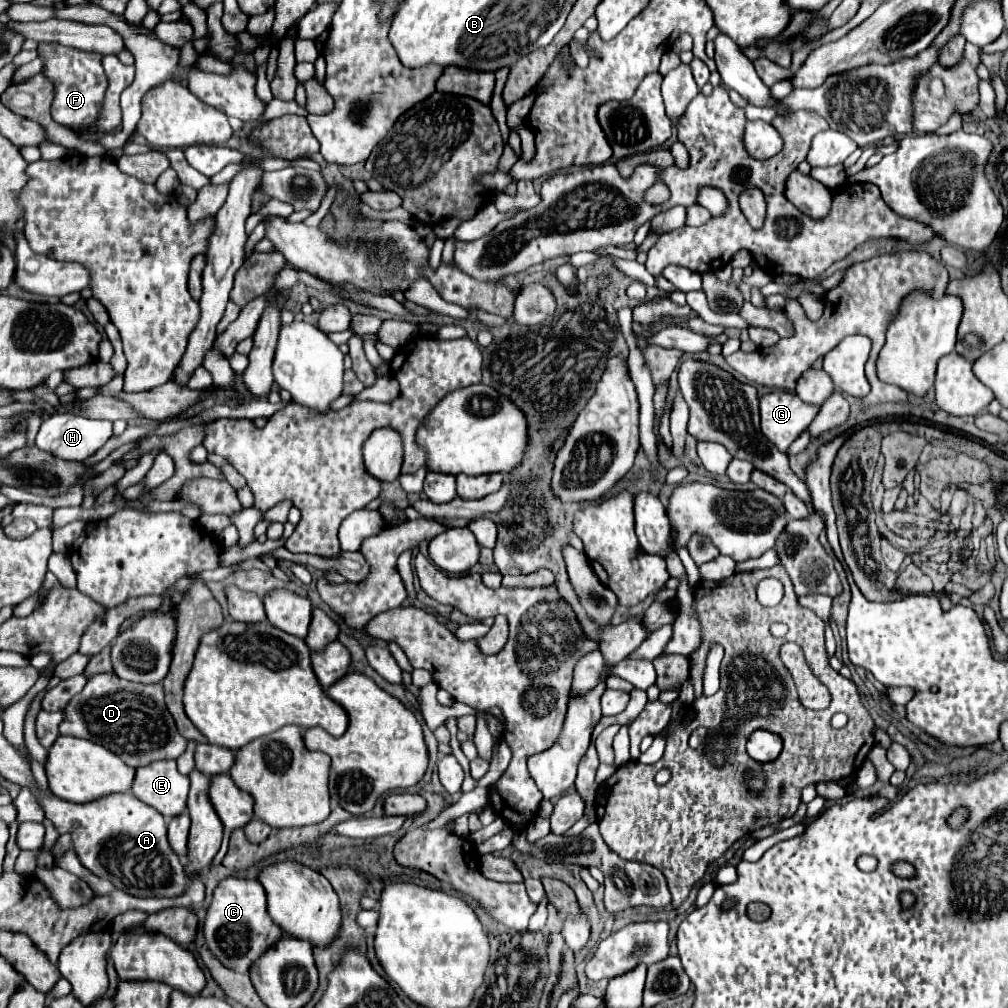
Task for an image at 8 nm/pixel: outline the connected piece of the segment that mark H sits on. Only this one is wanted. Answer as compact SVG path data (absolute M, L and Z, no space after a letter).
M55 415L41 423L41 429L35 437L35 445L41 451L51 453L59 459L85 461L95 451L99 451L111 437L113 437L111 421L93 421L93 419L85 419L85 417L77 417L77 415Z

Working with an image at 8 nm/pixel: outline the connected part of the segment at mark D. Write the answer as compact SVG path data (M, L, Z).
M99 673L89 677L85 689L69 701L63 713L65 721L59 727L61 735L81 737L103 745L133 769L161 759L177 759L187 747L187 739L177 731L177 725L165 707L163 687L159 683L137 685L123 681L115 673Z

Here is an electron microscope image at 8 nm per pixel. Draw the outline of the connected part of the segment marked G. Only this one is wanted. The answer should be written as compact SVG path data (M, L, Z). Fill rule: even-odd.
M773 391L761 397L761 431L785 453L817 413L819 407L803 403L795 393Z

